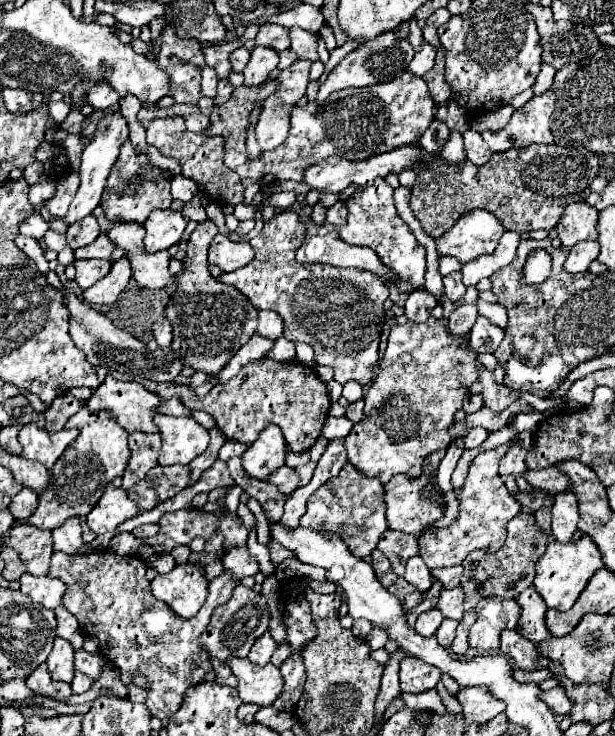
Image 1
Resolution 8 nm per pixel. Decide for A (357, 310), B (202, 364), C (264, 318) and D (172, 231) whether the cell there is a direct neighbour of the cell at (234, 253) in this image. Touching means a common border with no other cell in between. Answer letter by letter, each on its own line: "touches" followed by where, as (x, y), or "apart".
A: touches (244, 265)
B: touches (209, 246)
C: apart
D: apart

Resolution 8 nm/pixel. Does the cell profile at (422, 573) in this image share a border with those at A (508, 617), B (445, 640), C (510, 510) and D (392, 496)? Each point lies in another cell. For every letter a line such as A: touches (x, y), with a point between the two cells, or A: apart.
A: apart
B: apart
C: touches (424, 563)
D: apart

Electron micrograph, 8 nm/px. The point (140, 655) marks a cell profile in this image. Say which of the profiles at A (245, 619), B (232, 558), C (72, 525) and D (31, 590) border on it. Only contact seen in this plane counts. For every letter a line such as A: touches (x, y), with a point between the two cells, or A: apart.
A: touches (209, 622)
B: touches (231, 576)
C: touches (65, 553)
D: touches (63, 583)

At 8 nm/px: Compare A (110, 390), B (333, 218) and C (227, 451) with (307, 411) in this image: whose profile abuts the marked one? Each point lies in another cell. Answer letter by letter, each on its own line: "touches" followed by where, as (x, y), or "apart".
A: touches (152, 392)
B: apart
C: touches (237, 441)

